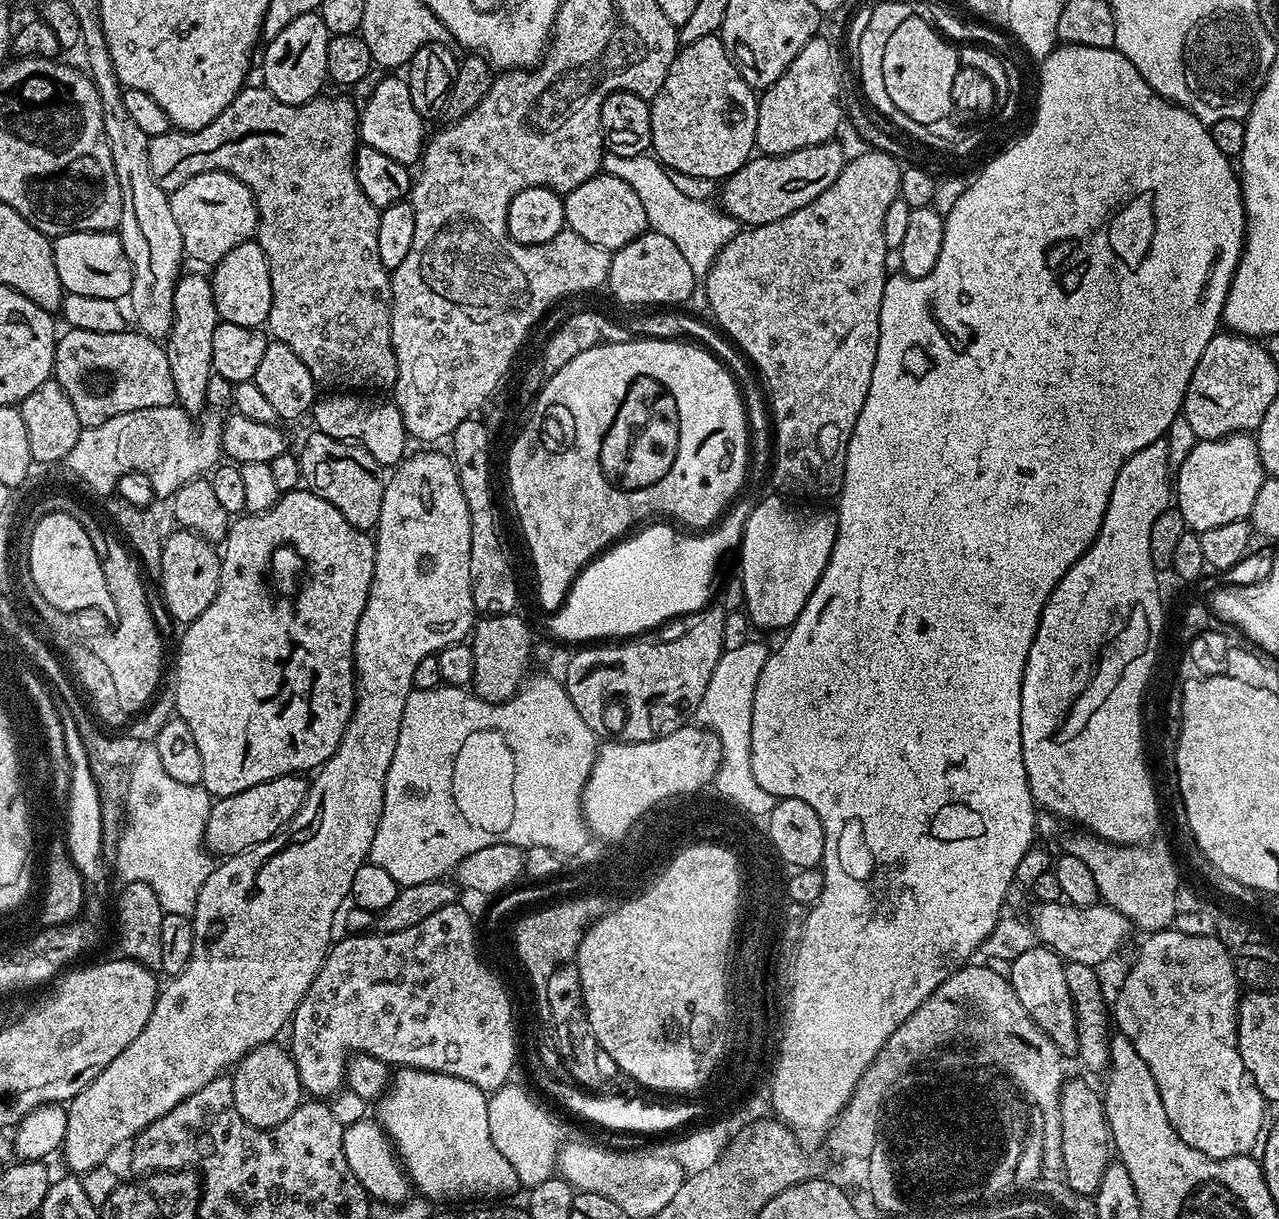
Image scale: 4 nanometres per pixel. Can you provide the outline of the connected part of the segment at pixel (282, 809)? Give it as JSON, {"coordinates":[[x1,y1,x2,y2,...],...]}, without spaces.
{"coordinates":[[293,774,279,776,258,786,250,786,250,790,242,790,233,796,219,797,208,815,207,847,217,857,227,858,276,836,283,828,287,828,288,823,304,805,308,785,309,781,303,775]]}

